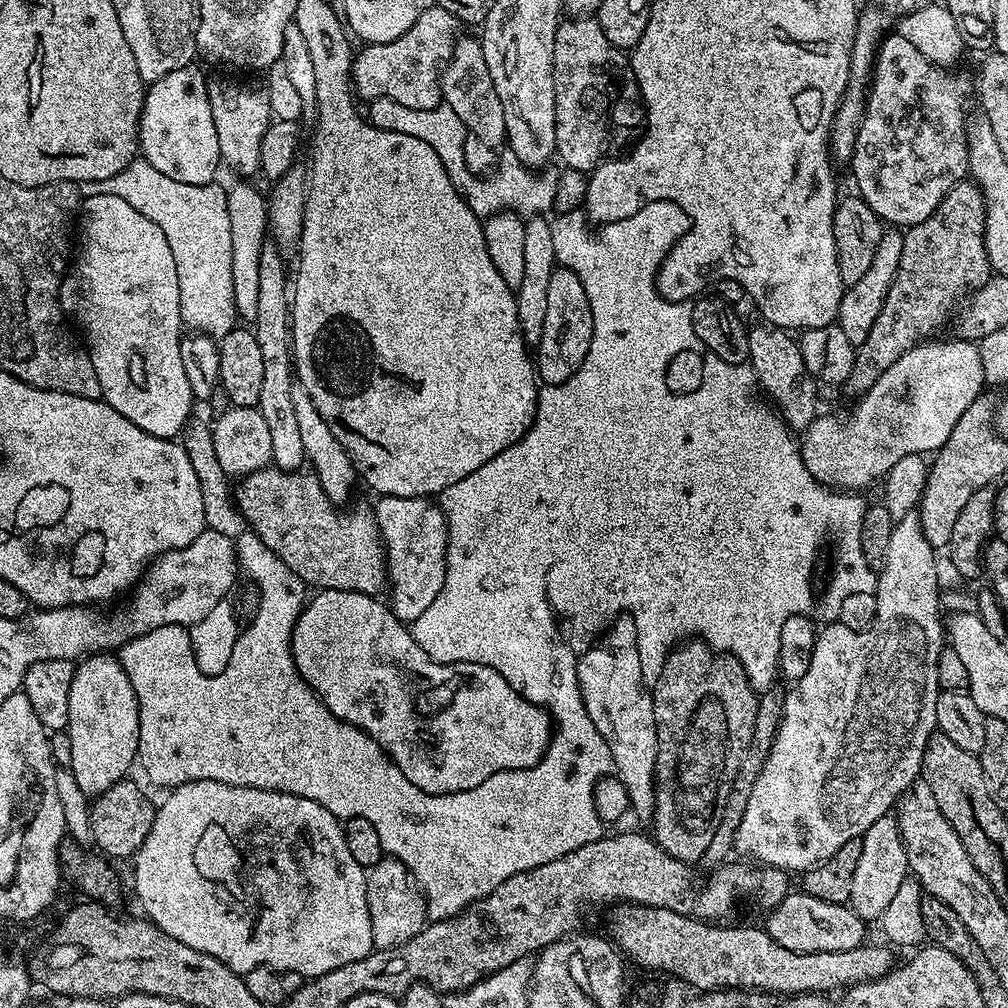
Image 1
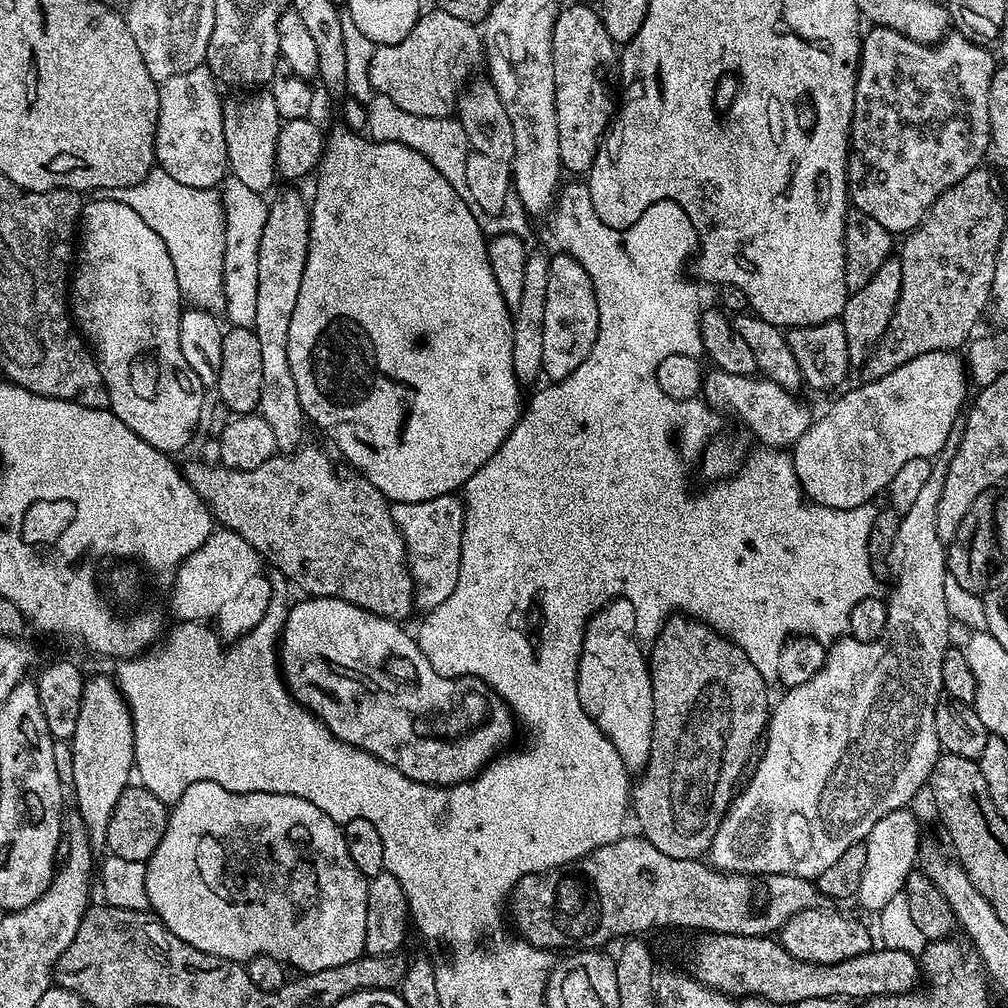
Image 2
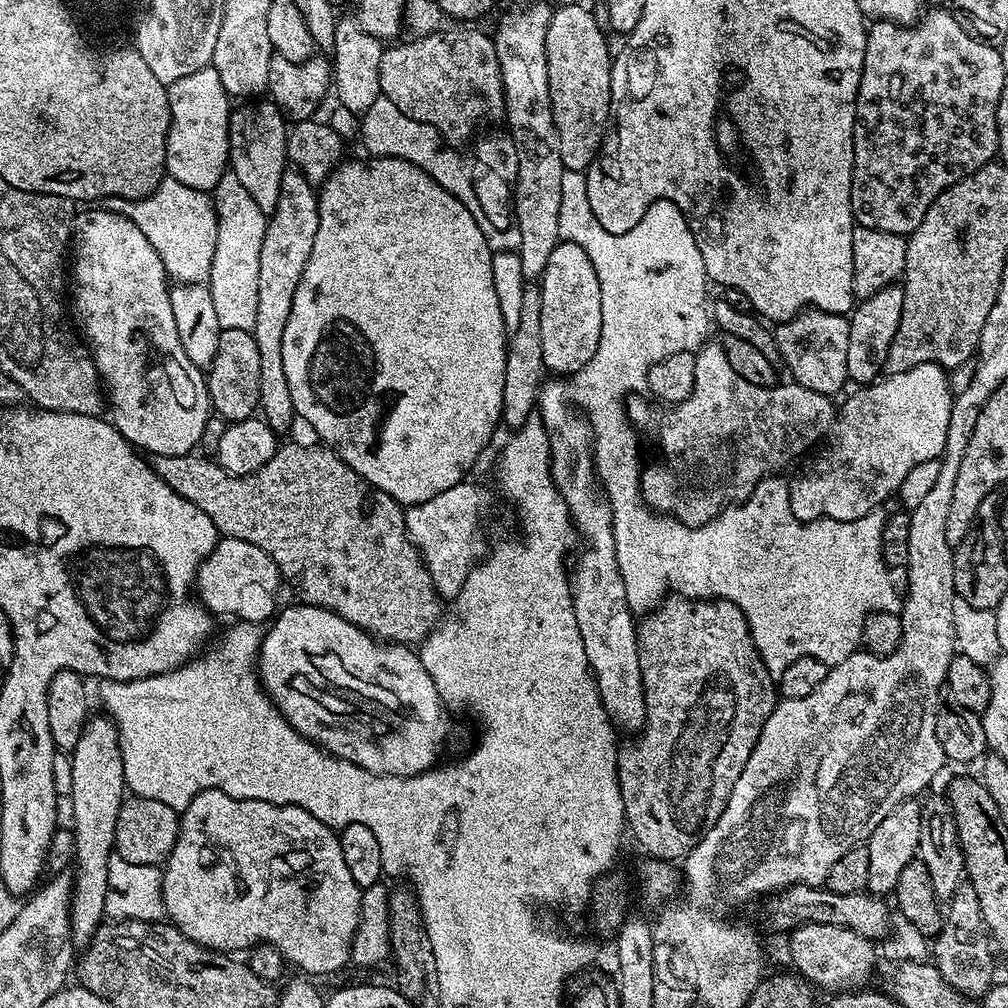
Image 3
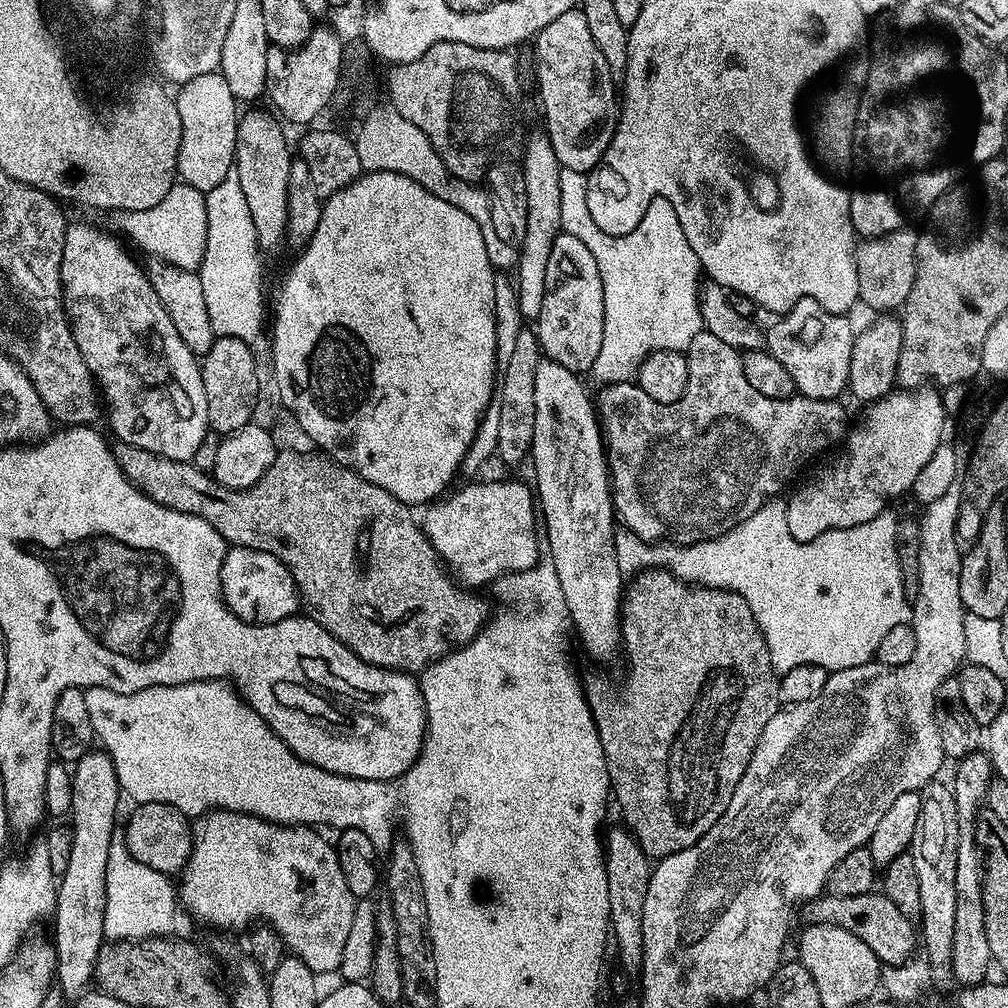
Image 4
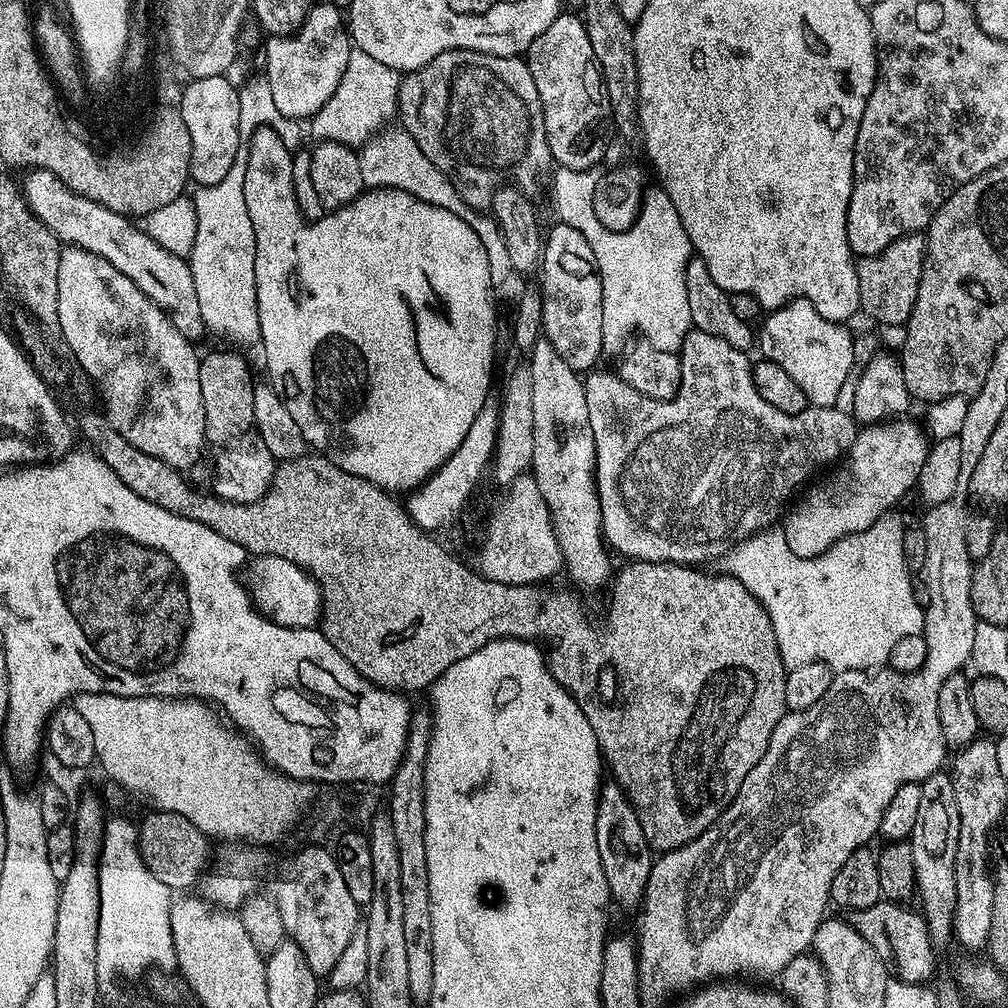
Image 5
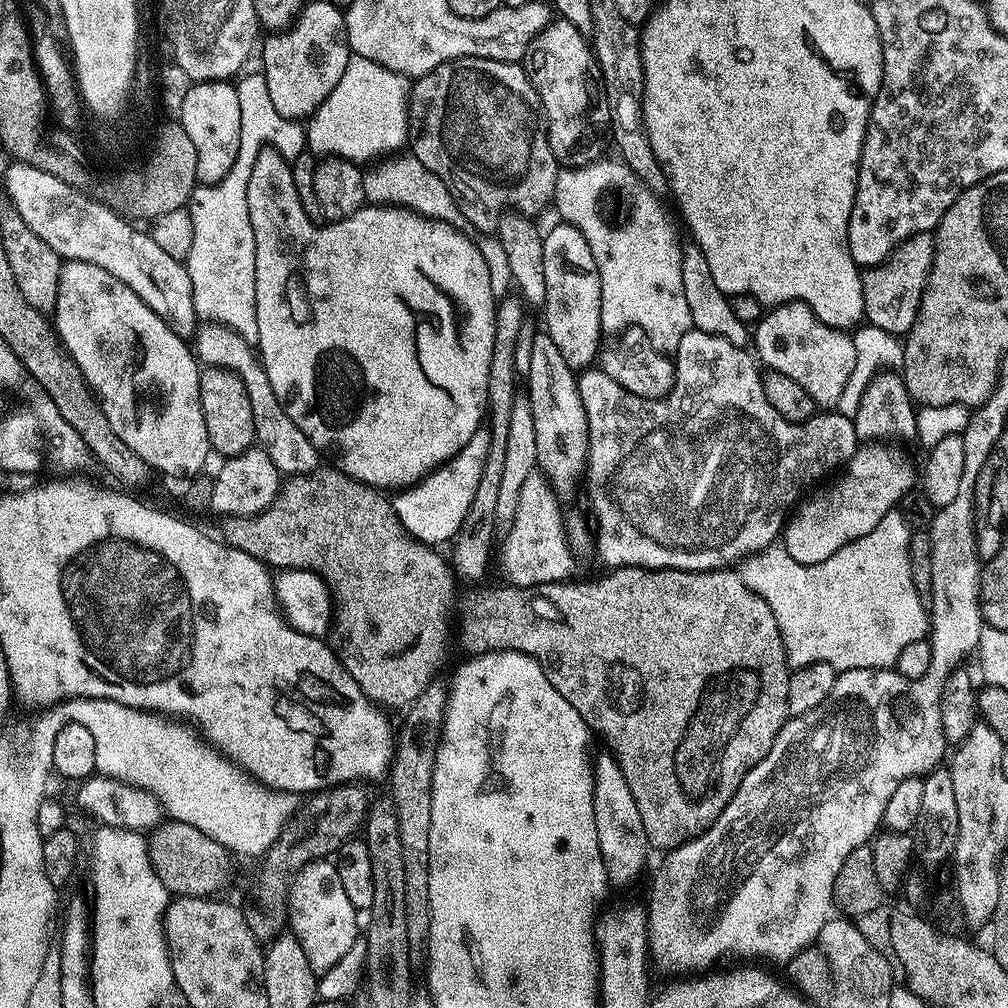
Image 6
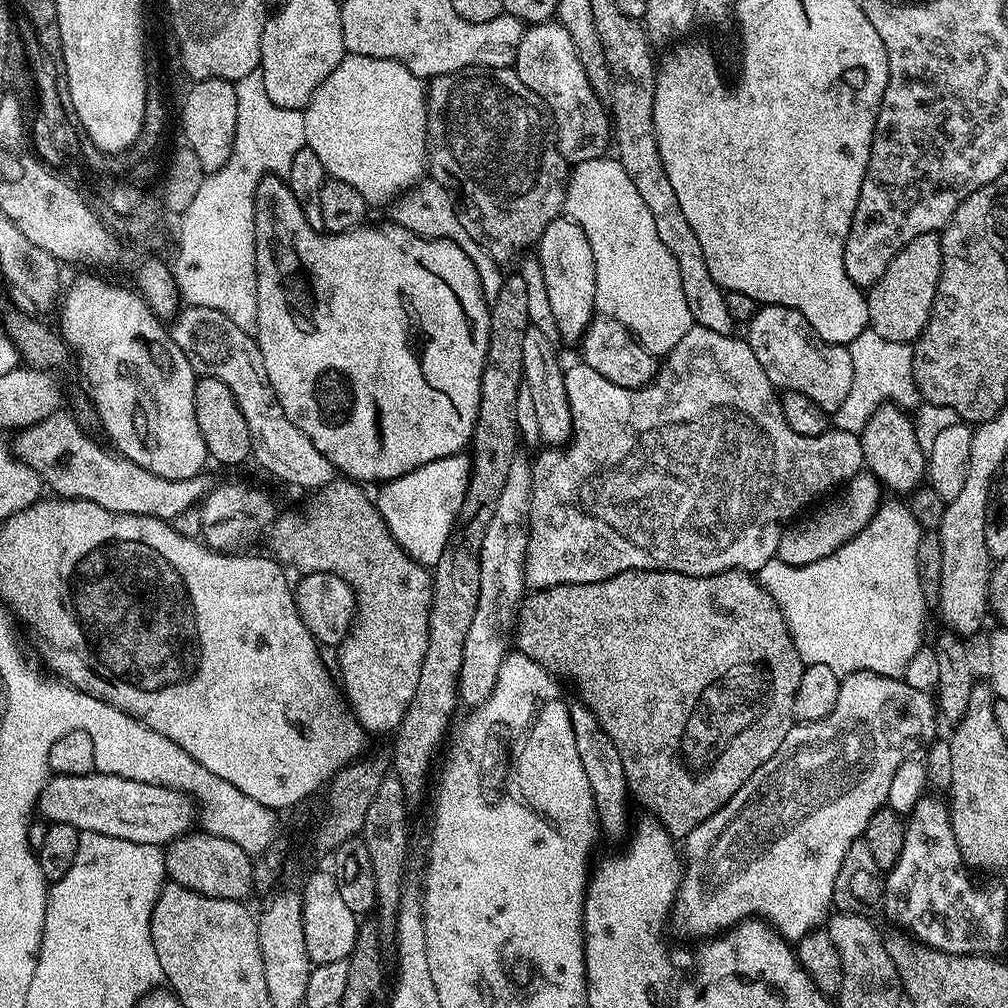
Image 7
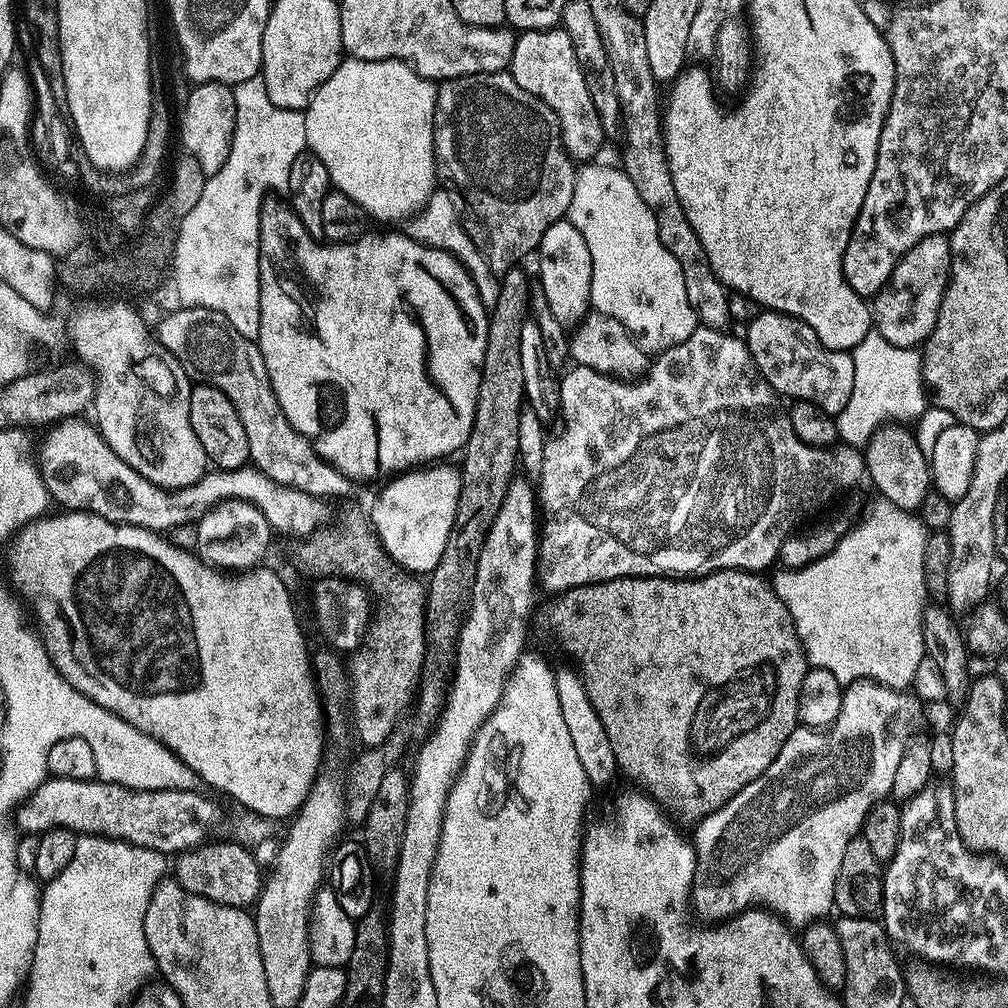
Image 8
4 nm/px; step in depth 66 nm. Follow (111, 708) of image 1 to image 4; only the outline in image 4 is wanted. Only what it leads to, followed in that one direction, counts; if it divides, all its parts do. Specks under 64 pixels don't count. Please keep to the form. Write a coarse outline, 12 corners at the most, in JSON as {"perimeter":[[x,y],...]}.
{"perimeter":[[90,750],[71,769],[74,850],[56,889],[56,979],[89,991],[105,947],[122,793]]}

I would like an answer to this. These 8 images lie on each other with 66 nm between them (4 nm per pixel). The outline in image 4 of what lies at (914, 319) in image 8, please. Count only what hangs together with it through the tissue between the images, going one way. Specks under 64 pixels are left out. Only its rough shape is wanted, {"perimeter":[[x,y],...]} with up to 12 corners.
{"perimeter":[[915,231],[857,247],[861,305],[903,309],[914,287]]}

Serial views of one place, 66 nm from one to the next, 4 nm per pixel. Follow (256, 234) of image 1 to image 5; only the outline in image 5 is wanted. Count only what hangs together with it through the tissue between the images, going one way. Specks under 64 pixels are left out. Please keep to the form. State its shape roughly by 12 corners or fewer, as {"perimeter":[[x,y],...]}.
{"perimeter":[[246,155],[191,197],[204,327],[260,343]]}

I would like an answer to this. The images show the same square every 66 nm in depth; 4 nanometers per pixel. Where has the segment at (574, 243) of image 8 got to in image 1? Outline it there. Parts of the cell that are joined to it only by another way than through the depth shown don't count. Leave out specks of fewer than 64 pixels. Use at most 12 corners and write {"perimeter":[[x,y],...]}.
{"perimeter":[[557,267],[534,348],[544,384],[582,366],[592,307],[576,272]]}

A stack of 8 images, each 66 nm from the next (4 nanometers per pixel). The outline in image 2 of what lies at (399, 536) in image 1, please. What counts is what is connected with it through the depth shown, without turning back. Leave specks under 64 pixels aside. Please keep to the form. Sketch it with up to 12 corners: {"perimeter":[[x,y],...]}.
{"perimeter":[[459,495],[391,505],[414,604],[442,606],[458,586]]}

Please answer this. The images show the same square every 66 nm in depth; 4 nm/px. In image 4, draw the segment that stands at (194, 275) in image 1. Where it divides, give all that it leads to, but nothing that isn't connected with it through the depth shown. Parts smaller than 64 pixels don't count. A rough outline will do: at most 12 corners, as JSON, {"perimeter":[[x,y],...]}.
{"perimeter":[[177,182],[150,210],[117,212],[149,257],[196,272],[205,193]]}

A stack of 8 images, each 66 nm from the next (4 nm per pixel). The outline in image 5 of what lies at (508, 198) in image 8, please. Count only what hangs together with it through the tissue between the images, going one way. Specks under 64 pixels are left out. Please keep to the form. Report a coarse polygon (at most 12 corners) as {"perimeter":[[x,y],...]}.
{"perimeter":[[461,48],[398,120],[472,204],[553,163],[527,63]]}

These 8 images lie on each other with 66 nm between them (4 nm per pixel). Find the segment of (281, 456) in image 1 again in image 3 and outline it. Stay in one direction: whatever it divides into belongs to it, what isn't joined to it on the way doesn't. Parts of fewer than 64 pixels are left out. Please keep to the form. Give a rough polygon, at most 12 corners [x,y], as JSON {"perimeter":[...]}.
{"perimeter":[[285,167],[258,258],[259,411],[297,419],[282,334],[319,217],[317,189]]}

